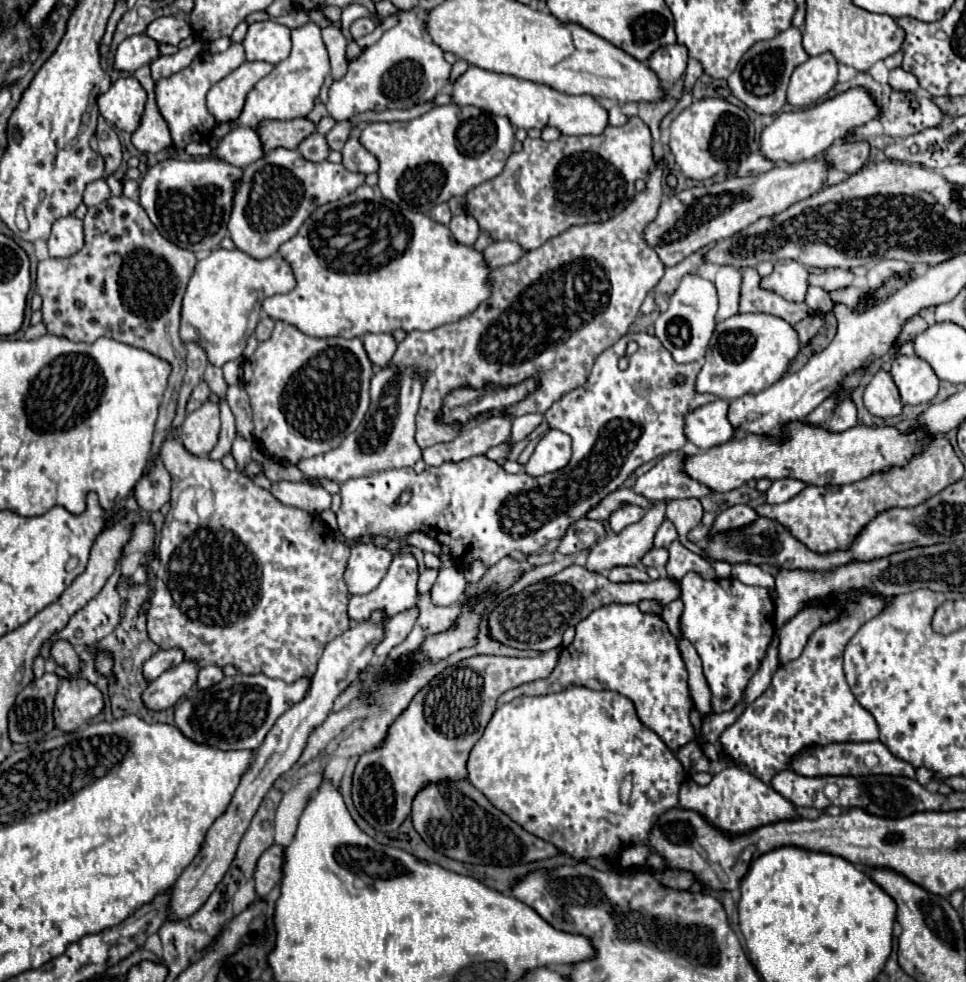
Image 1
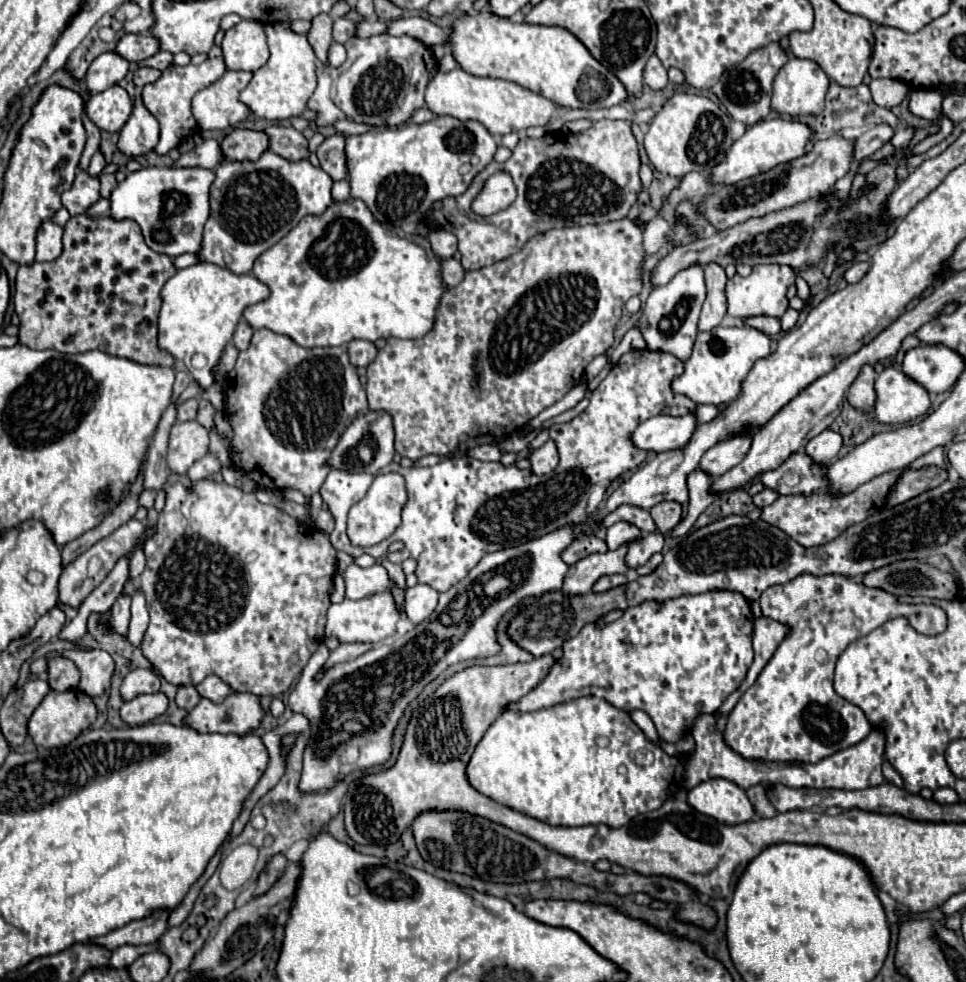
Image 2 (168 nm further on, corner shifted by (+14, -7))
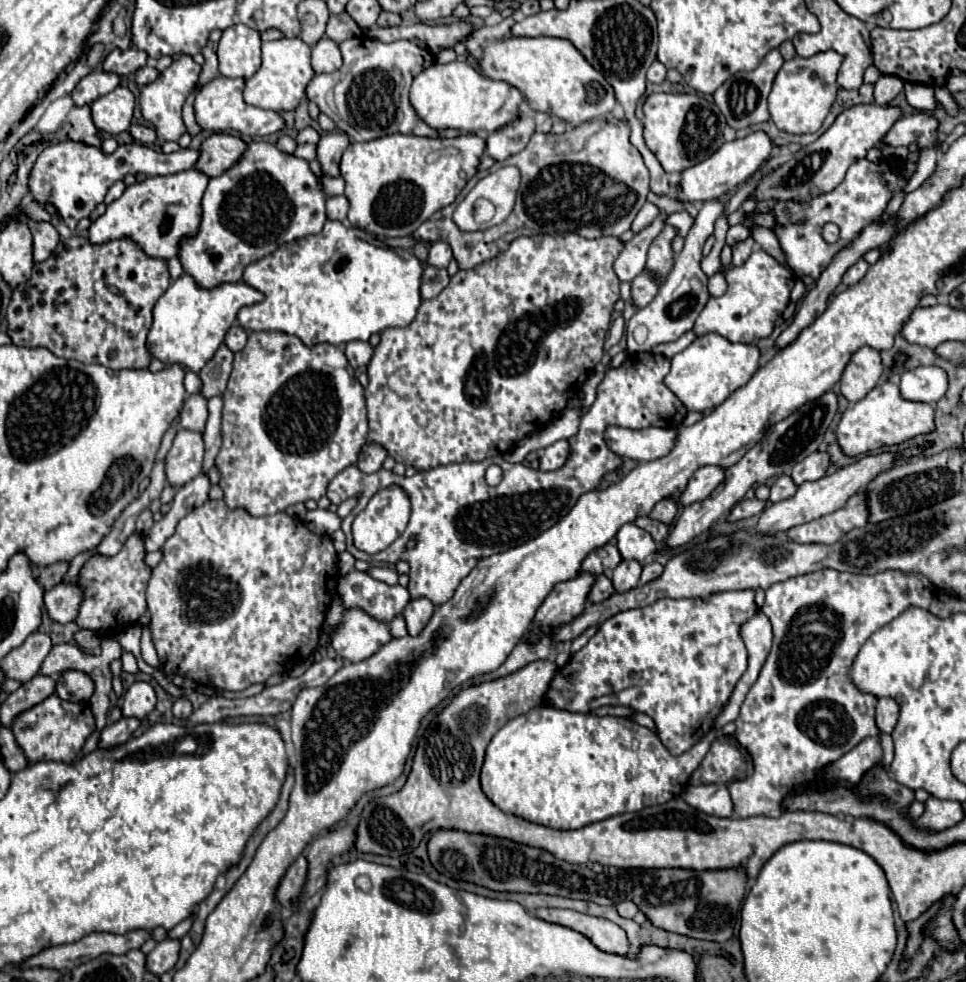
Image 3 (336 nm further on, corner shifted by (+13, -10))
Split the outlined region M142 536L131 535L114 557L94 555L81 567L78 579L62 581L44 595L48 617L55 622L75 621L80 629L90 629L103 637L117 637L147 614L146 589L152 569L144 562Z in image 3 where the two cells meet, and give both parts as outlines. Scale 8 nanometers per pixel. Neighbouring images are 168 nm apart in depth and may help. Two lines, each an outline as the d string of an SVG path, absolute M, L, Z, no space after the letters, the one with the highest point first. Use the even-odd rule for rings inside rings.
M131 535L114 557L94 555L78 575L78 582L85 589L85 596L75 623L80 629L90 629L103 637L117 637L147 614L146 589L152 569L144 562L142 536Z
M62 581L44 595L45 608L48 617L55 622L70 622L77 618L85 589L75 581Z

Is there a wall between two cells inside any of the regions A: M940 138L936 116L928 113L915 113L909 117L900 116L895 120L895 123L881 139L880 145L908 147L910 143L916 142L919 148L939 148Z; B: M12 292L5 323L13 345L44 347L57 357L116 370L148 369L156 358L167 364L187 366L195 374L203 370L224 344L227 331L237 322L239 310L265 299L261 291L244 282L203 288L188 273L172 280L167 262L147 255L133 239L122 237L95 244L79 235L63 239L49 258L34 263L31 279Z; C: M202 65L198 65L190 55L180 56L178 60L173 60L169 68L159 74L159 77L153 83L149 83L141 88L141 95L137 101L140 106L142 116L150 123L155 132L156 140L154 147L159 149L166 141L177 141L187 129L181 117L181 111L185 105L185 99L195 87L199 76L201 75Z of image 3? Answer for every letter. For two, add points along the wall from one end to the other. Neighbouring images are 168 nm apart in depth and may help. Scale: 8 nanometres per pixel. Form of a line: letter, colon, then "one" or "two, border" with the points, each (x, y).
A: one
B: two, border (172, 280), (158, 297), (152, 309), (152, 322), (146, 334), (146, 347), (153, 357)
C: one

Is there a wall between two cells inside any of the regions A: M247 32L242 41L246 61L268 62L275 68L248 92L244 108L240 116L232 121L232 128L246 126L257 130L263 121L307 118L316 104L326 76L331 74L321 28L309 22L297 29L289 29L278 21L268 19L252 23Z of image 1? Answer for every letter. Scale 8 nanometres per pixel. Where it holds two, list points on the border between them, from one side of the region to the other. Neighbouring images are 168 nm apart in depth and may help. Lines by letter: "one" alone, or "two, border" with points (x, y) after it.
A: two, border (291, 29), (290, 52), (285, 58), (274, 65)

